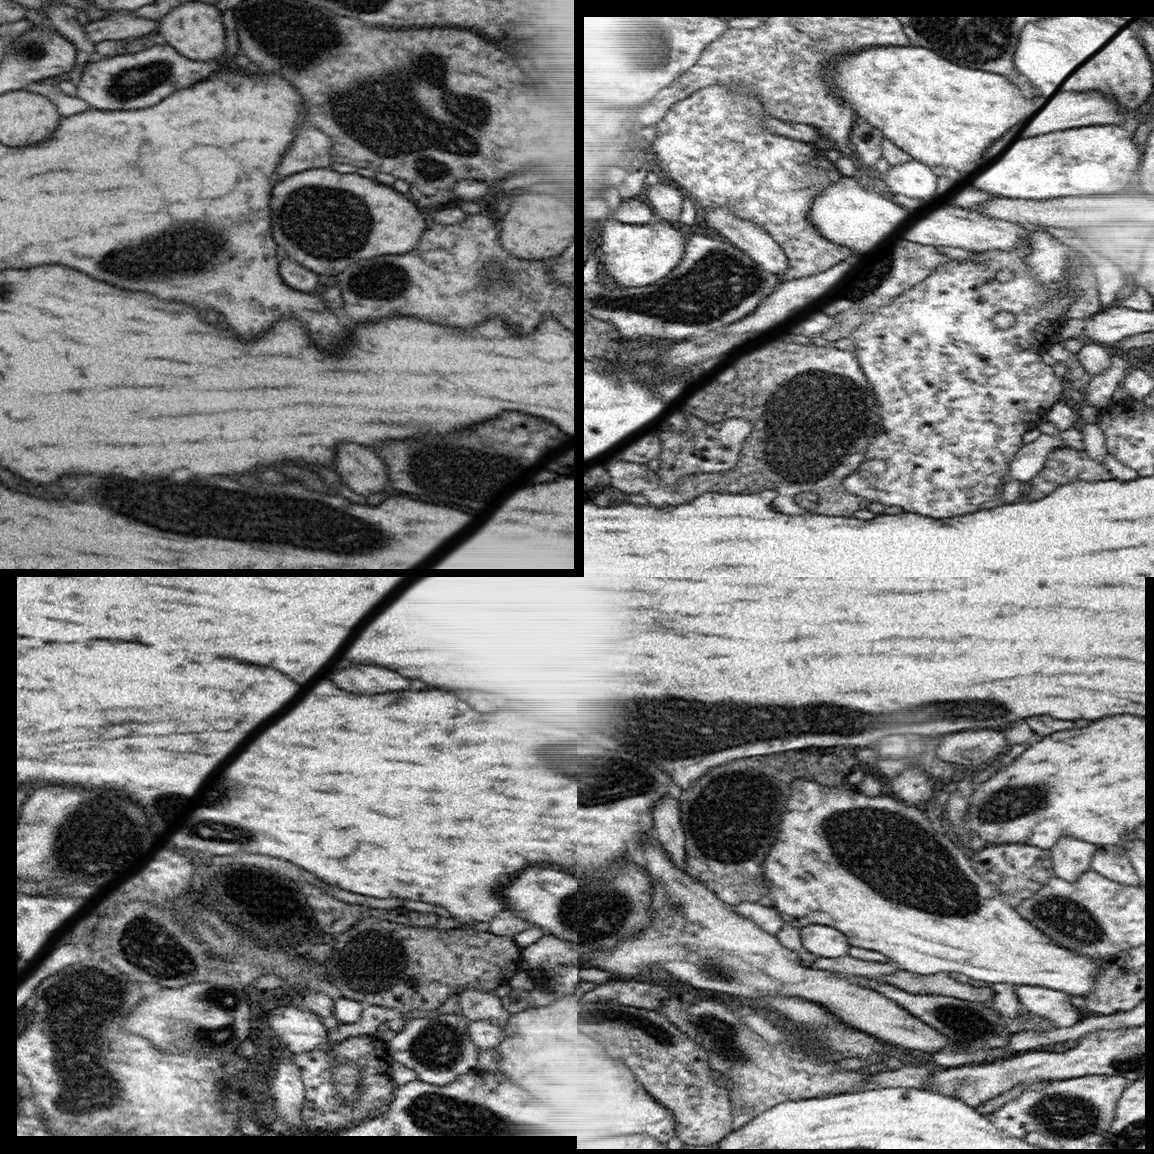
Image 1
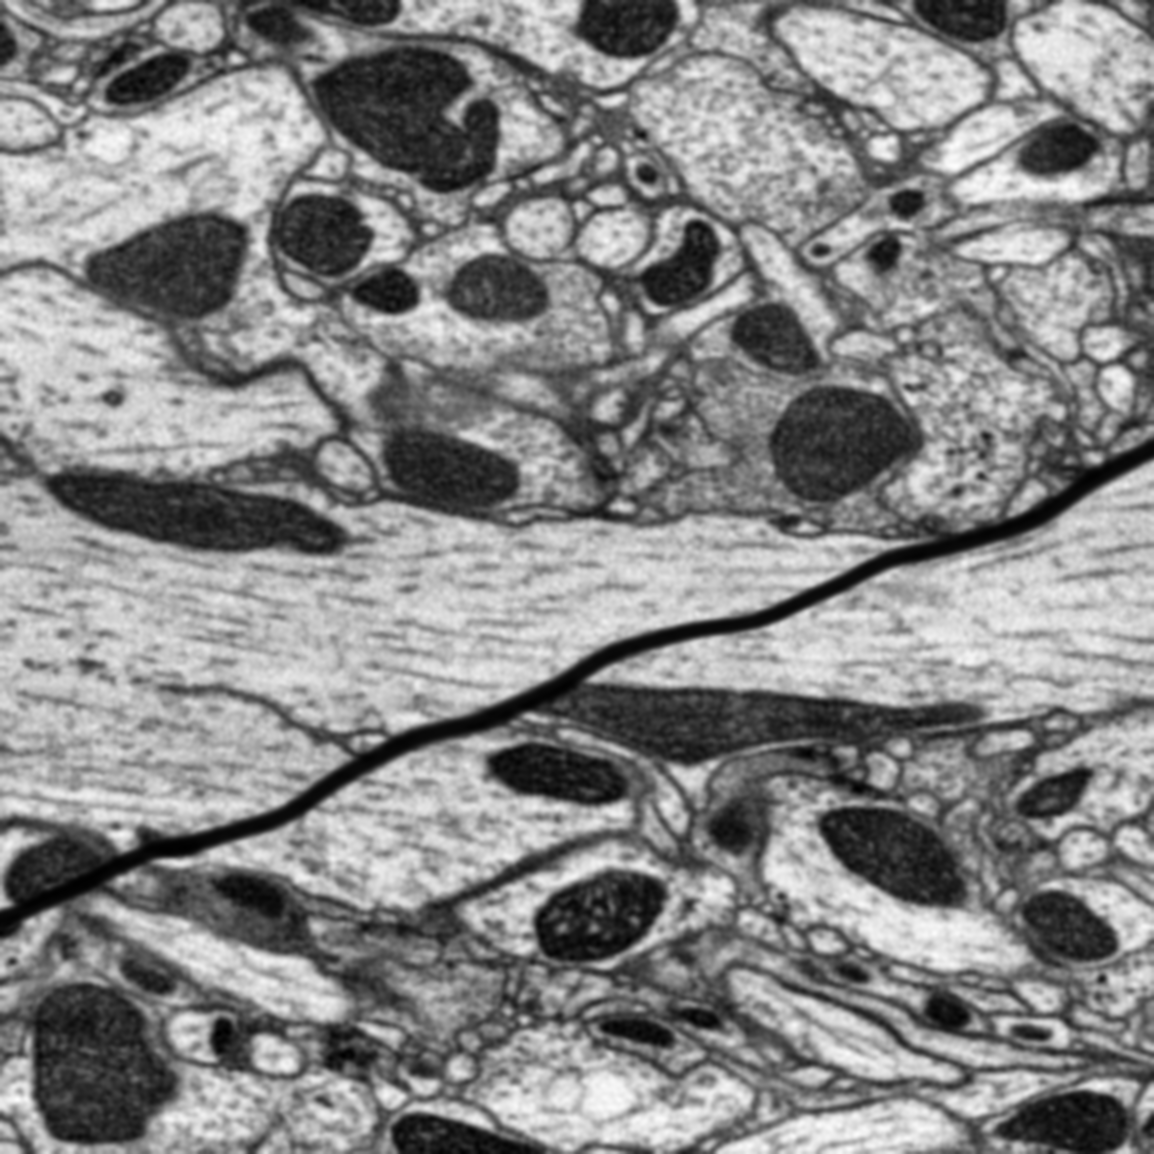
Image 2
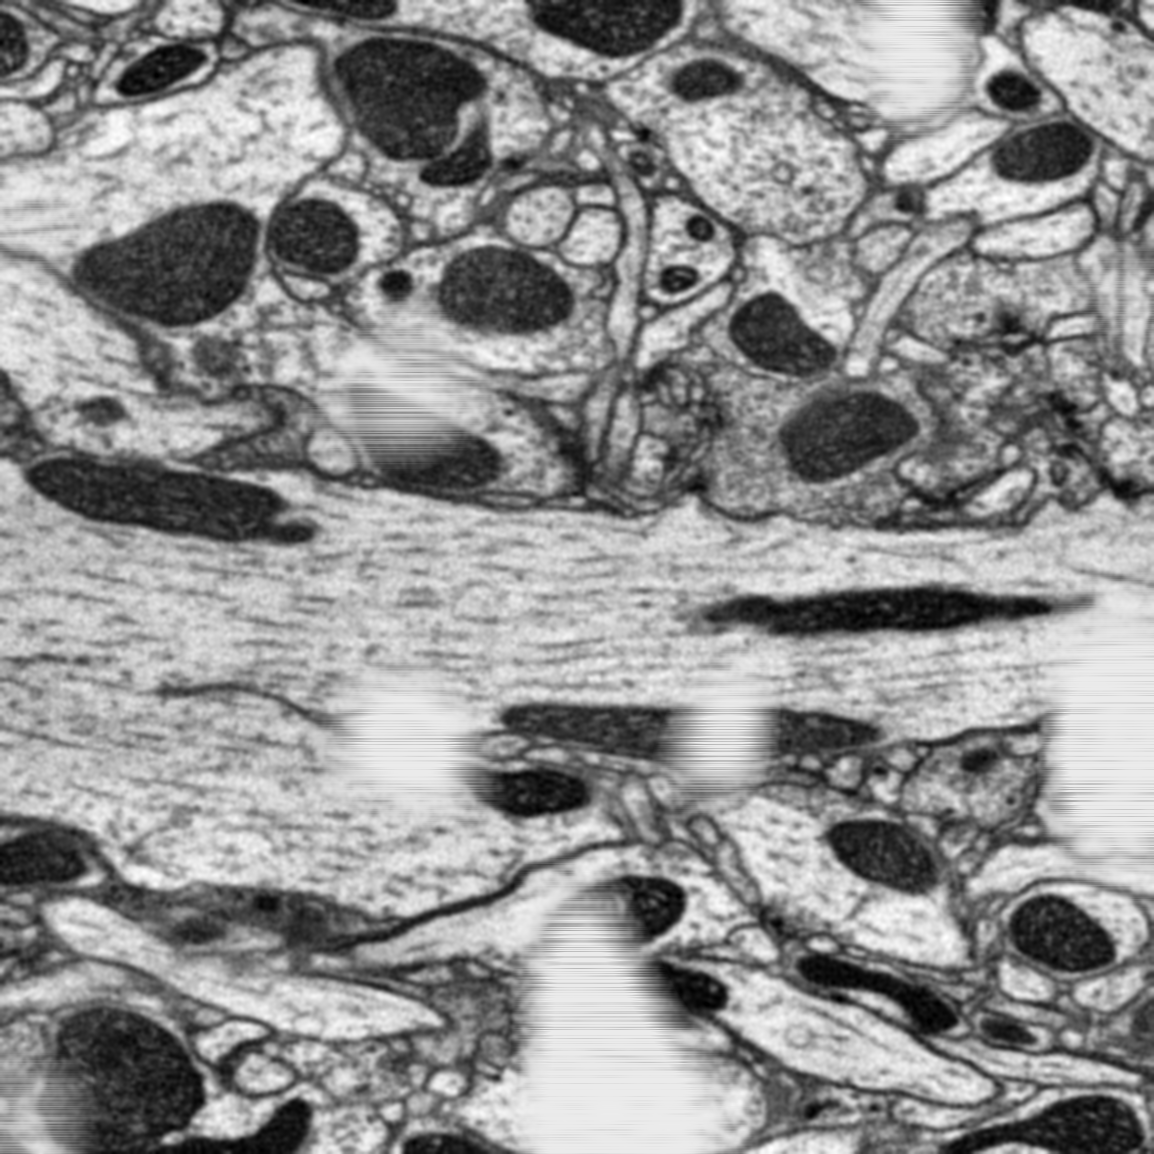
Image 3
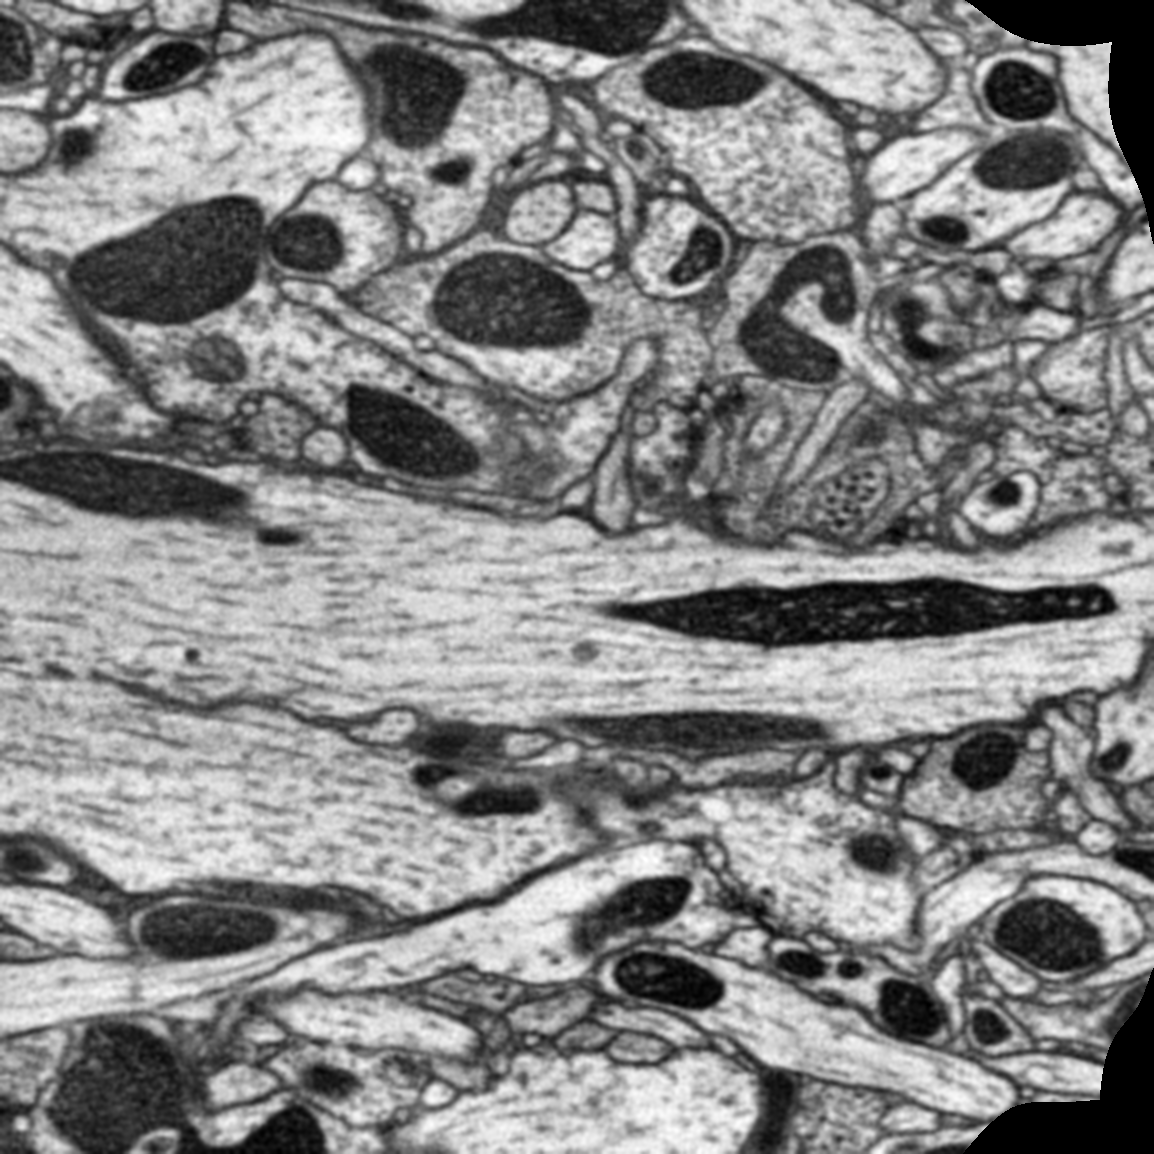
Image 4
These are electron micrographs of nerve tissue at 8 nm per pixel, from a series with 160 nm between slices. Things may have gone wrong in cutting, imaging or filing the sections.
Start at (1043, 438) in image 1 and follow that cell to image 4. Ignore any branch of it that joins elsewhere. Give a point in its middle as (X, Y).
(1002, 507)

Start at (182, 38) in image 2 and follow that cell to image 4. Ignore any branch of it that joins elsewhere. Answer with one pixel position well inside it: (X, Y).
(185, 3)

